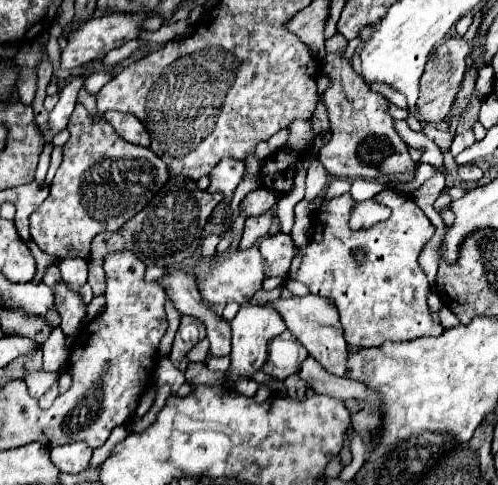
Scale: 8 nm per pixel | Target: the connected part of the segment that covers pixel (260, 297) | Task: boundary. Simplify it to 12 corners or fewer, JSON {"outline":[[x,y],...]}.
{"outline":[[278,286],[270,291],[259,290],[252,296],[250,304],[266,304],[281,296]]}

